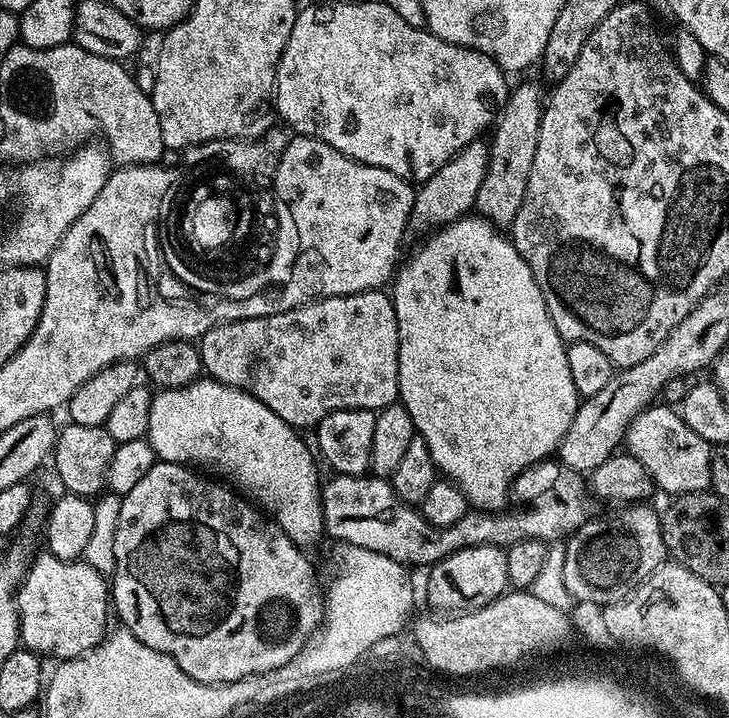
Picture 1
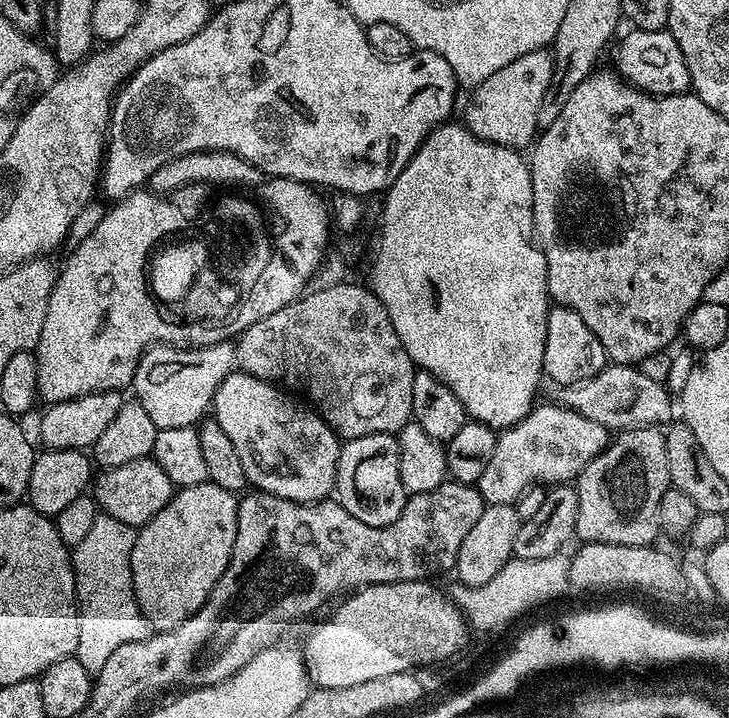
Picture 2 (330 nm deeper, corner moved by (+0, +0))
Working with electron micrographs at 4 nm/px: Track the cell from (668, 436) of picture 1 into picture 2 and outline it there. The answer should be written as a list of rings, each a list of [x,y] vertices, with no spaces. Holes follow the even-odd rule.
[[[561,404],[535,405],[518,423],[503,429],[496,437],[494,453],[482,470],[482,476],[476,484],[484,484],[480,493],[485,503],[511,504],[516,503],[524,491],[531,486],[558,486],[569,483],[580,475],[580,471],[593,460],[608,444],[609,429],[593,419],[580,415],[571,408]]]

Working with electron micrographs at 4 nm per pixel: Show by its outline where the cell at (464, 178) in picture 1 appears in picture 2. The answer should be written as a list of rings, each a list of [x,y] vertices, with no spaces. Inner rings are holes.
[[[547,51],[522,54],[471,89],[469,96],[472,97],[464,108],[462,123],[480,140],[513,150],[527,149],[537,135],[536,115],[540,112],[540,103],[545,103],[551,82],[552,58]]]

